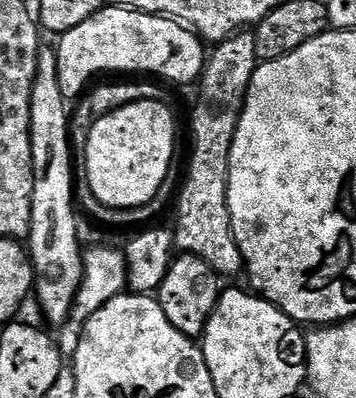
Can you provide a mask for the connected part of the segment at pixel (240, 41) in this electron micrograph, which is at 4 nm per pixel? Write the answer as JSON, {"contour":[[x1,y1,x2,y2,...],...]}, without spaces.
{"contour":[[236,32,217,43,209,51,207,64,202,69,196,86,198,99,190,114,194,151,190,154,186,183,178,194,179,218,178,223,172,226,174,245,182,254,204,260,223,279,234,278,244,270,242,253,234,239,228,212,228,176,236,128,246,103,250,81,259,65,253,33]]}

